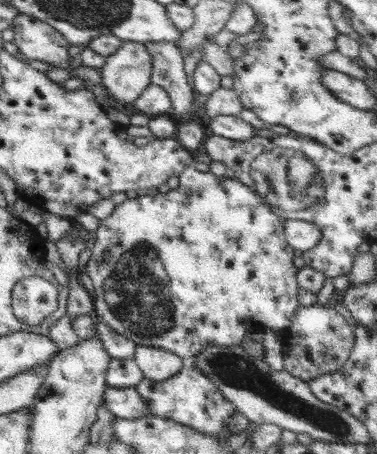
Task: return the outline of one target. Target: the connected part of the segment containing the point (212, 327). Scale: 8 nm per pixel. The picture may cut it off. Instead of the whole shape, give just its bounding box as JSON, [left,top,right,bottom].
[87,165,301,362]

